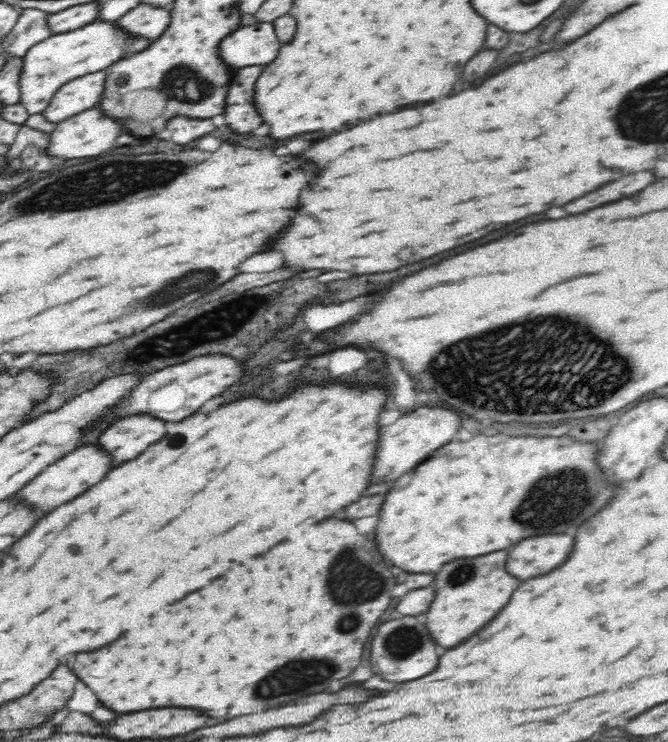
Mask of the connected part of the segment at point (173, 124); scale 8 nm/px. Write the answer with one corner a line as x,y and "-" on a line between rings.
174,114
168,118
165,124
166,130
170,132
170,138
176,144
188,144
208,132
214,130
214,124
204,118
194,118
185,114

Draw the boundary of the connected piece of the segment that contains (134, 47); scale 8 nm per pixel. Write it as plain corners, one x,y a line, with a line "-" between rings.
102,18
70,32
60,32
33,46
26,58
25,74
21,76
21,100
27,112
43,114
50,106
56,91
73,78
105,70
130,55
145,51
156,38
133,34
119,20

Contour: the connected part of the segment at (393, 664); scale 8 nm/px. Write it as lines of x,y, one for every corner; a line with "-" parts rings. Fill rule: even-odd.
403,616
390,620
375,632
376,636
371,640
372,662
376,674
384,674
390,682
402,682
402,680
418,680
426,674
434,672
440,664
440,656
446,652
446,648
438,646
434,636
428,630
428,624
424,616

